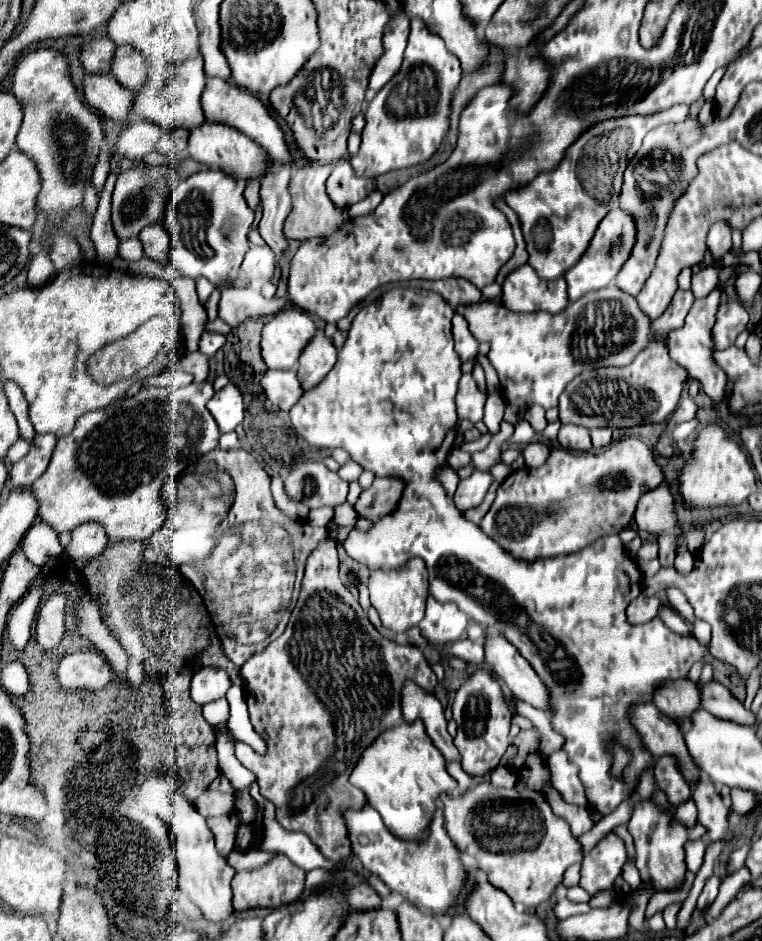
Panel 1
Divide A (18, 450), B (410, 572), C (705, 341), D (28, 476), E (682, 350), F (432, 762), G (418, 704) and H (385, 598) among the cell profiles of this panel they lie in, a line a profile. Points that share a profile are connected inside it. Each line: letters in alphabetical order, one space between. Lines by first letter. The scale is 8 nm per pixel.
A
B H
C E
D
F
G

